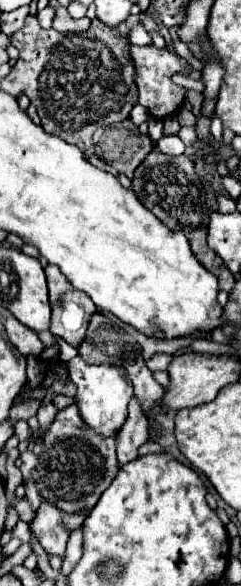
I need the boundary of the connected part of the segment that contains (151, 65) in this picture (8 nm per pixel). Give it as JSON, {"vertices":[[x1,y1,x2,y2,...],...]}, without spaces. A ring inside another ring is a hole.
{"vertices":[[131,46,131,58,135,64,135,84,139,90,139,104,157,120,173,116,185,100,185,90,171,82,171,76,181,74,189,64,185,58,169,50,153,50,153,46]]}

